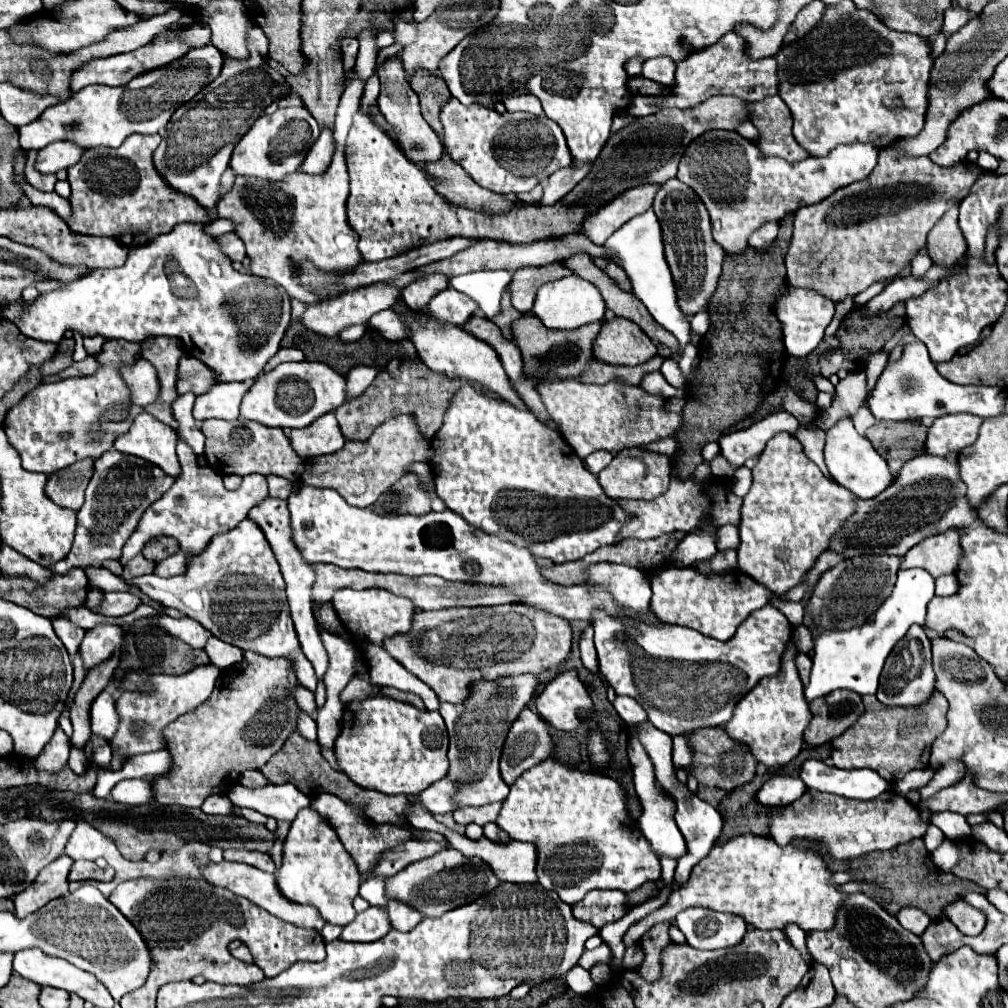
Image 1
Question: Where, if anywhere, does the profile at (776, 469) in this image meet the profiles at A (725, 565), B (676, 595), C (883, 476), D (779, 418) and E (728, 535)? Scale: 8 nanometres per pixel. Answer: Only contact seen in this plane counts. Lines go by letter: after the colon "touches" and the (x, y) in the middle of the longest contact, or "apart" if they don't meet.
A: touches (736, 560)
B: touches (756, 581)
C: touches (843, 487)
D: touches (773, 435)
E: touches (739, 538)

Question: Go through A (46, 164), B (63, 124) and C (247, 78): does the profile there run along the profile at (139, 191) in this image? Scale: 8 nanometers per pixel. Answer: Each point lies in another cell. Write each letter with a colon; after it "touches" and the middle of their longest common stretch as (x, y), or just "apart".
A: touches (78, 161)
B: touches (125, 140)
C: touches (193, 199)

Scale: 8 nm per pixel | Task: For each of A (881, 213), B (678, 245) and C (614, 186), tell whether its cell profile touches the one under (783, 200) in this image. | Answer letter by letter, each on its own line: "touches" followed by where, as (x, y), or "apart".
A: touches (840, 187)
B: touches (712, 235)
C: touches (684, 151)

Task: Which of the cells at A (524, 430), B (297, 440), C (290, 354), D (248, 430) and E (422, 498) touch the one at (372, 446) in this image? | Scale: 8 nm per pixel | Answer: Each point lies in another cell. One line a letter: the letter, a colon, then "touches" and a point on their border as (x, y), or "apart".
A: touches (432, 450)
B: touches (328, 453)
C: apart
D: touches (303, 471)
E: touches (388, 489)

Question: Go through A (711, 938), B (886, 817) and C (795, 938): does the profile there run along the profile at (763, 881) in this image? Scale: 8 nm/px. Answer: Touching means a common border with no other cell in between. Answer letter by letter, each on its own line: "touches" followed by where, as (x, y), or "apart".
A: touches (714, 910)
B: touches (777, 842)
C: touches (797, 927)

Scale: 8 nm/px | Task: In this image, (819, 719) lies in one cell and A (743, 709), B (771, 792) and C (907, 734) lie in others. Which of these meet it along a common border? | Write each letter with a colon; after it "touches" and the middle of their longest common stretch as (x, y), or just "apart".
A: touches (808, 725)
B: apart
C: touches (854, 723)

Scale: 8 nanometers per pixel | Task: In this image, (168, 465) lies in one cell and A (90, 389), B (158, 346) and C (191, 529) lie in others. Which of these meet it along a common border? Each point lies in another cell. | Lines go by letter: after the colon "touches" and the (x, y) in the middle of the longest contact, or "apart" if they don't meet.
A: touches (127, 430)
B: touches (160, 420)
C: touches (178, 459)

